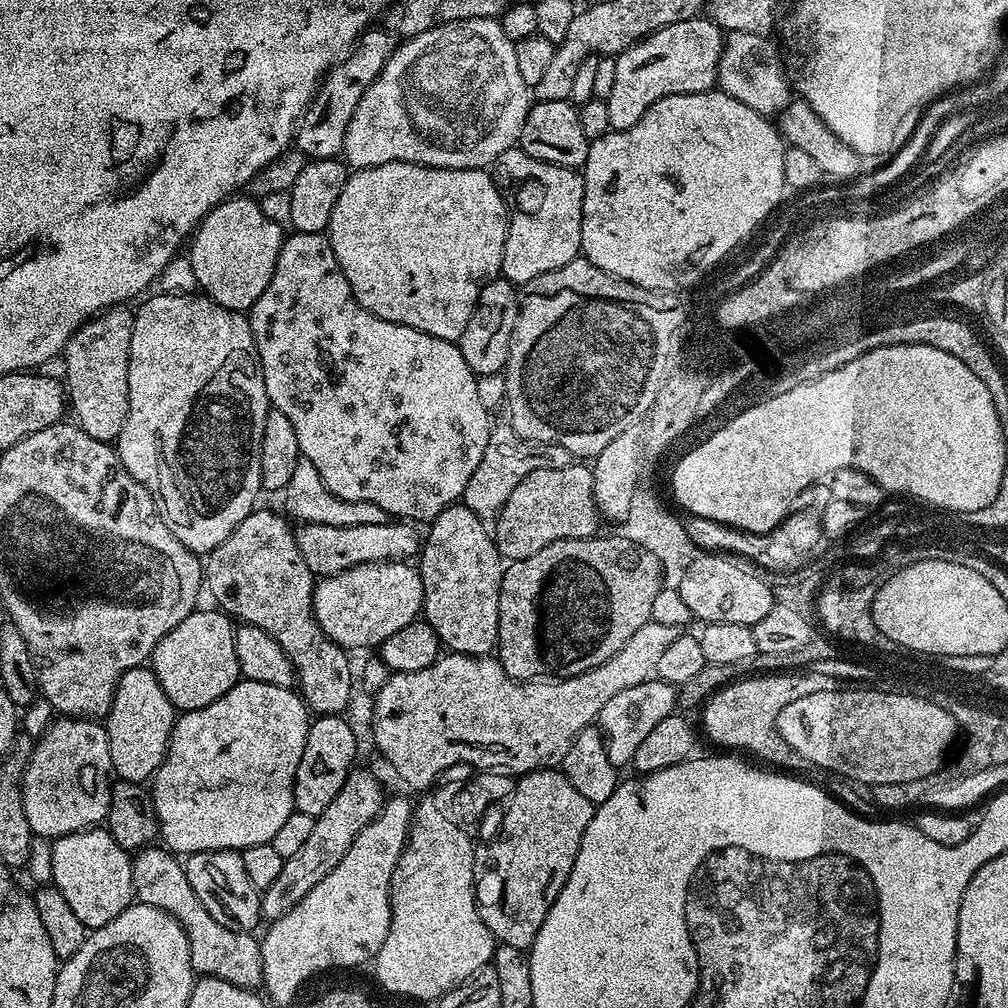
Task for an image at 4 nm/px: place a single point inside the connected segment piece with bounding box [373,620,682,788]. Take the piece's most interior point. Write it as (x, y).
(462, 709)

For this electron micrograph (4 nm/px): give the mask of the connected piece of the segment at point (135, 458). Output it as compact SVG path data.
M168 292L165 296L149 295L144 305L134 312L132 333L130 334L130 366L128 381L130 382L130 410L126 414L126 426L122 426L120 439L114 447L120 455L122 466L156 499L156 509L166 522L170 534L182 542L189 550L197 554L213 552L232 531L257 507L256 495L261 495L260 487L260 443L262 430L266 426L266 414L270 410L264 375L260 369L260 359L252 331L248 325L247 315L243 311L232 311L218 305L205 294L198 296L179 296L176 292Z

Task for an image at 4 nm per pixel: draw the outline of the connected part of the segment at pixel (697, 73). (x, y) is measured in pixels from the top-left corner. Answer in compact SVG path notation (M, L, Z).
M693 18L659 28L621 52L615 57L614 87L607 99L611 131L621 132L634 126L654 102L667 96L713 91L717 87L716 75L724 37L725 33L715 20Z

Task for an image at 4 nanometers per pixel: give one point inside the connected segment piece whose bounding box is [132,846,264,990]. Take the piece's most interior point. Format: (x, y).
(158, 880)

